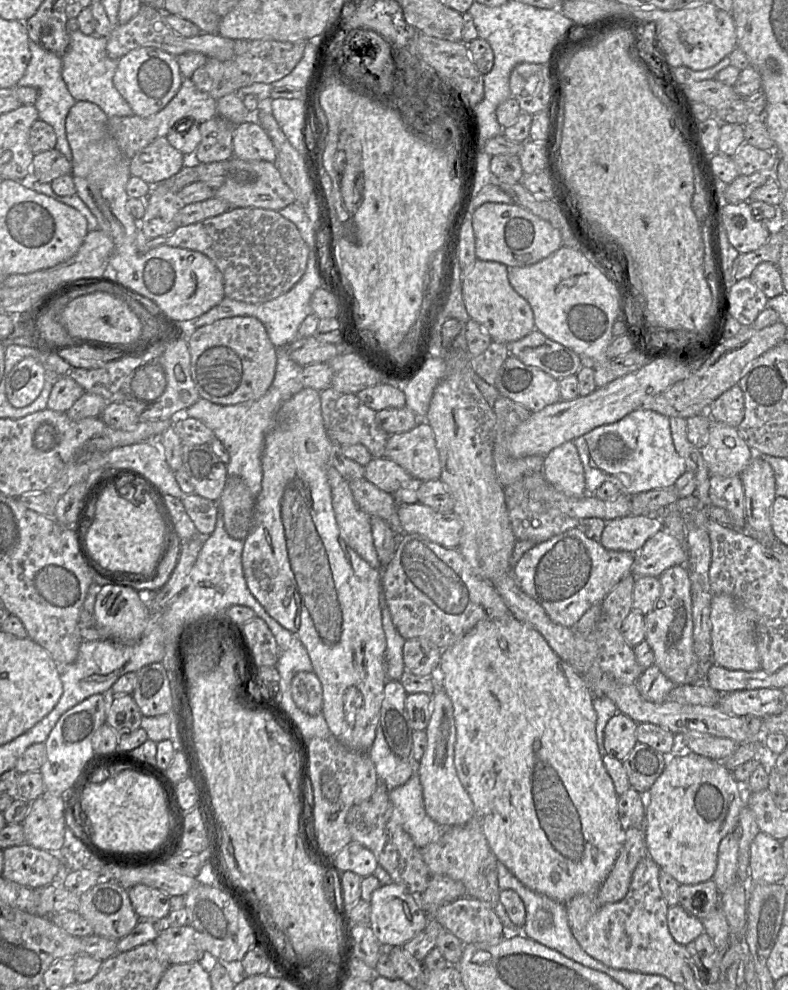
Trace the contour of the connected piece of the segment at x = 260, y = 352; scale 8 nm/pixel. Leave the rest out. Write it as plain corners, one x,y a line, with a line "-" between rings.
255,317
223,318
196,329
188,339
190,373
201,398
219,405
235,405
261,398
276,371
276,348

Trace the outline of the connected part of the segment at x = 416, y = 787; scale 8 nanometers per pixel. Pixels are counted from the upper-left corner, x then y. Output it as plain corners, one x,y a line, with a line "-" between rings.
414,763
414,773
405,784
389,791
389,798
400,815
400,825
415,845
422,848
441,837
451,826
438,824
427,815
418,763

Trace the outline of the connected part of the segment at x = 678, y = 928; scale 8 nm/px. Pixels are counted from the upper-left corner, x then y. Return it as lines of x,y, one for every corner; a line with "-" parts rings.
679,904
668,907
667,925
672,938
684,946
691,946
704,933
702,921
688,915

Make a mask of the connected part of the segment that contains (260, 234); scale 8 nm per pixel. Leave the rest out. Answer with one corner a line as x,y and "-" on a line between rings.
254,207
233,208
151,240
146,239
139,224
139,252
144,253
160,245
206,255
223,276
225,296
250,304
264,303
288,292
303,276
309,254
309,248
294,223
277,211

